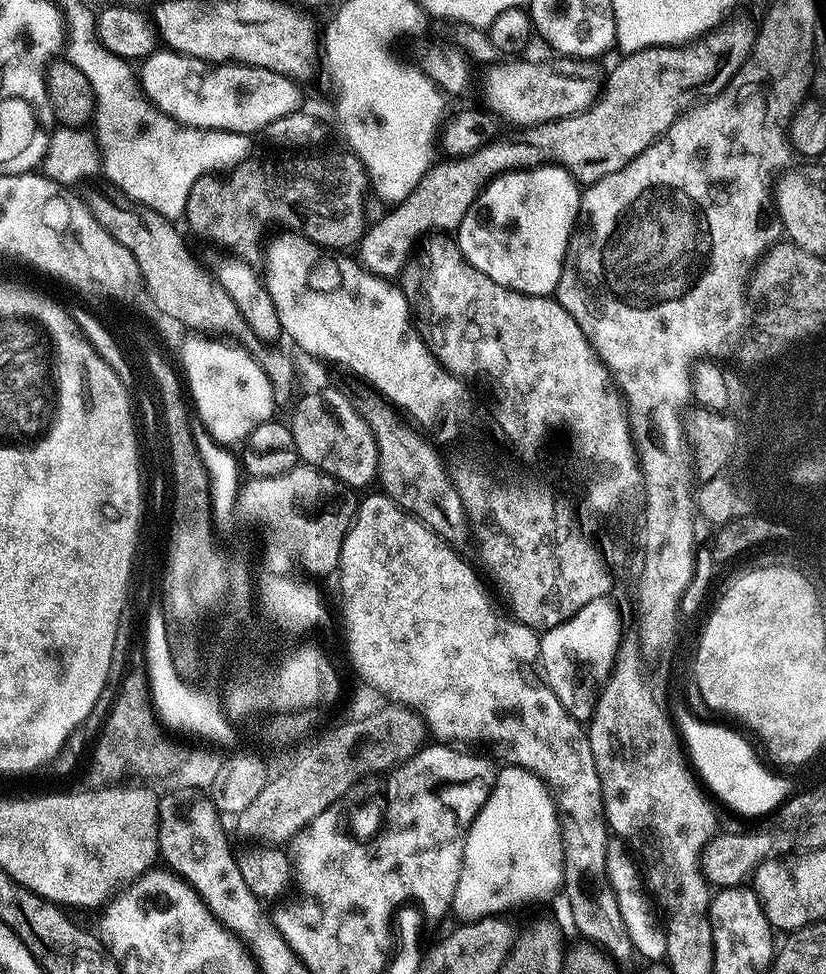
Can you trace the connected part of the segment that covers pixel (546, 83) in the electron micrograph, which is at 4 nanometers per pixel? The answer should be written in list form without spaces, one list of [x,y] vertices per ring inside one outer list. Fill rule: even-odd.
[[[504,58],[483,69],[483,107],[501,121],[509,120],[516,124],[512,126],[545,124],[551,120],[577,116],[599,100],[602,76],[592,69],[591,63],[572,62],[568,69],[564,69],[543,64],[540,60],[520,59],[524,58]]]

